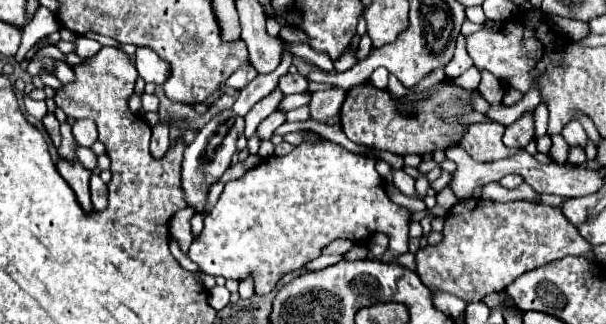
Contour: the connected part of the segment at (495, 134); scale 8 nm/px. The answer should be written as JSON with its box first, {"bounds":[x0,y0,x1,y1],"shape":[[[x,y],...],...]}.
{"bounds":[460,122,523,162],"shape":[[[496,122],[472,124],[464,134],[460,146],[478,162],[496,162],[523,149],[510,149],[502,141],[505,127]]]}

